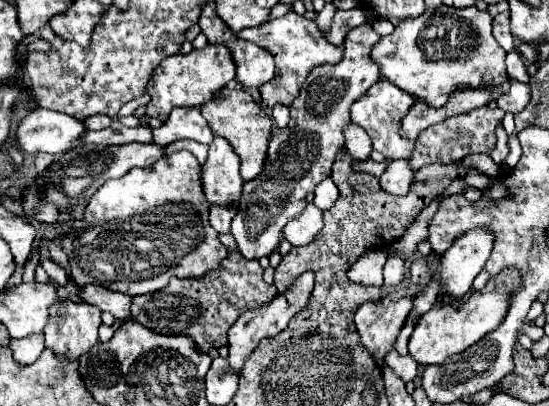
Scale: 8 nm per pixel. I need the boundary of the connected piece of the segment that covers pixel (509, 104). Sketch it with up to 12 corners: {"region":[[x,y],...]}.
{"region":[[510,80],[498,106],[516,114],[530,102],[530,86]]}

